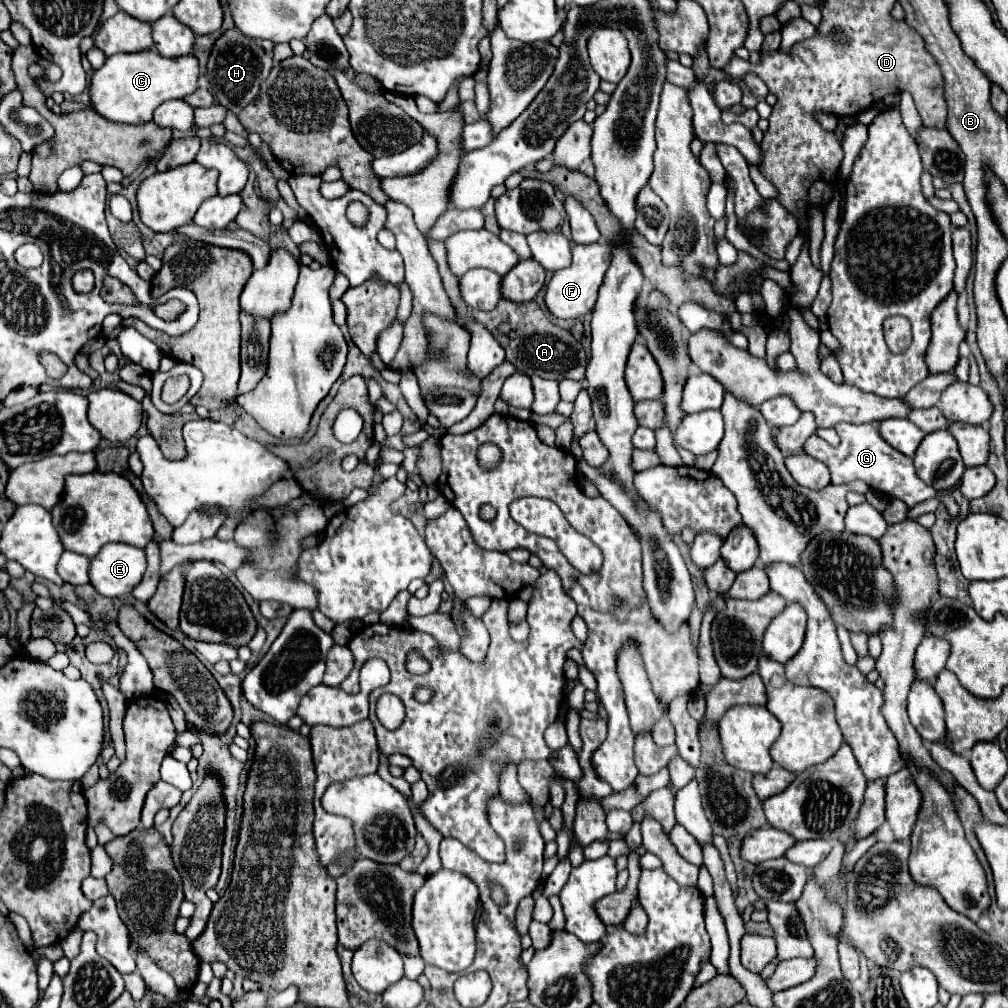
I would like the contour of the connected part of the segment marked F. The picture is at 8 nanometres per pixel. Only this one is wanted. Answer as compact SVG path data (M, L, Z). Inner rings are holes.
M574 244L572 246L572 264L554 272L548 288L546 288L546 306L558 318L580 318L590 312L596 304L598 290L602 286L604 274L612 260L612 246L610 244Z

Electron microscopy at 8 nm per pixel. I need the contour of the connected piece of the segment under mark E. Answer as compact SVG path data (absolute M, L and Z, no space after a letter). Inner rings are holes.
M108 544L90 564L90 584L104 596L126 596L146 572L144 550L128 544Z

